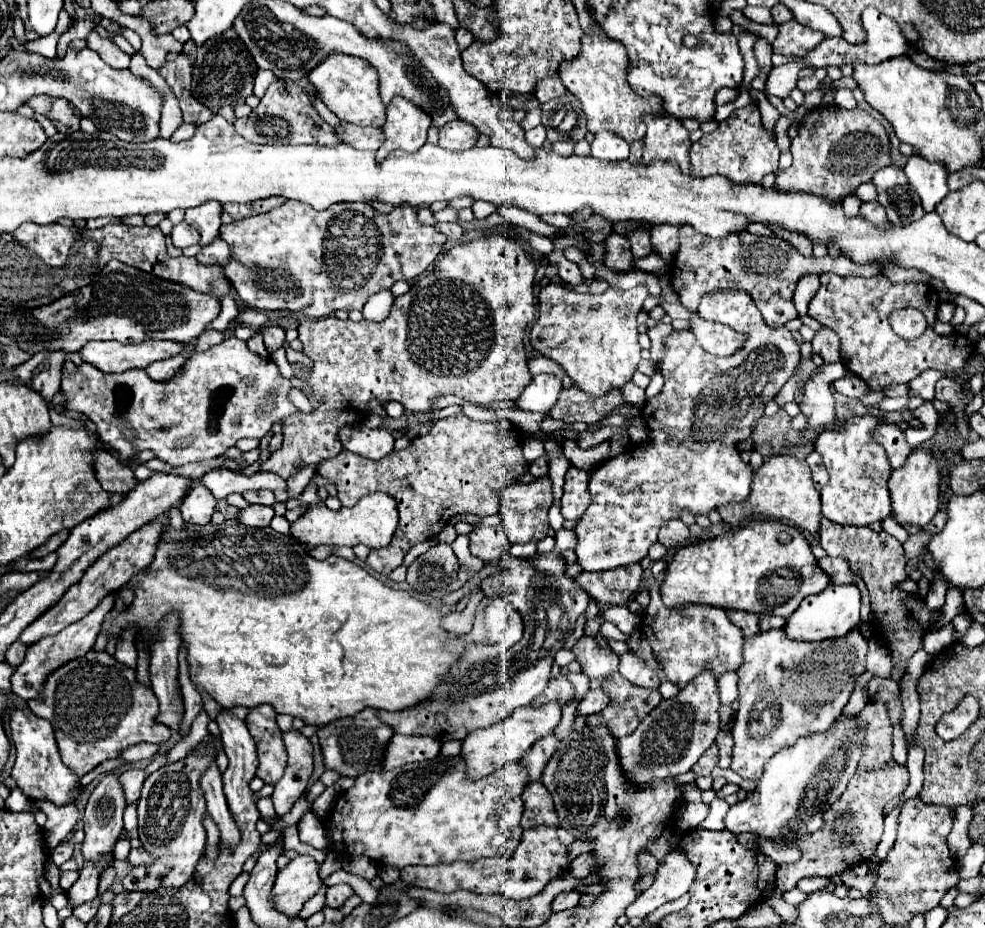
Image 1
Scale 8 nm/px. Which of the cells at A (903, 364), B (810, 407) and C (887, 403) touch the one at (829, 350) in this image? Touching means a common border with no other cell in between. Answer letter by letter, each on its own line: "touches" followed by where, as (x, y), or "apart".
A: touches (838, 337)
B: touches (832, 363)
C: apart

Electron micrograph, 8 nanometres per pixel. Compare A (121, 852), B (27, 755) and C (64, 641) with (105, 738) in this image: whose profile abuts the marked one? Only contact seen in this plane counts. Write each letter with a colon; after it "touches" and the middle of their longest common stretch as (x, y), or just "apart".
A: apart
B: touches (55, 740)
C: touches (53, 672)

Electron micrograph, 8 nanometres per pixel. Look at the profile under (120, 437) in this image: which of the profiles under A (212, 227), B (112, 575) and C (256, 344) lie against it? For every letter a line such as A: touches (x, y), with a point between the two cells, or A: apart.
A: apart
B: apart
C: touches (254, 352)

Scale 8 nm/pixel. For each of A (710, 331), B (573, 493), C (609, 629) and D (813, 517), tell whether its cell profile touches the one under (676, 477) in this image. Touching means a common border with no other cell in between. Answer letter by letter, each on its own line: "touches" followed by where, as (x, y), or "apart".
A: touches (734, 352)
B: touches (589, 494)
C: apart
D: touches (746, 498)

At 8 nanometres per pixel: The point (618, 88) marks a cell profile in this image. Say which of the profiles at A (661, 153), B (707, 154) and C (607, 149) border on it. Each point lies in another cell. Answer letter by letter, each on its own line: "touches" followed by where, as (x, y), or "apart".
A: touches (645, 123)
B: apart
C: touches (614, 134)

